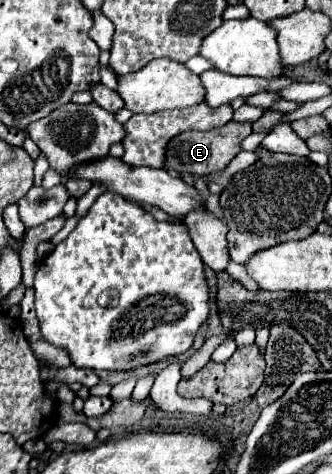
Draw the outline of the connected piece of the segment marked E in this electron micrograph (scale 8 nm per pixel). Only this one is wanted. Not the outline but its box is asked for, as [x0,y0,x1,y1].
[165,122,251,176]

